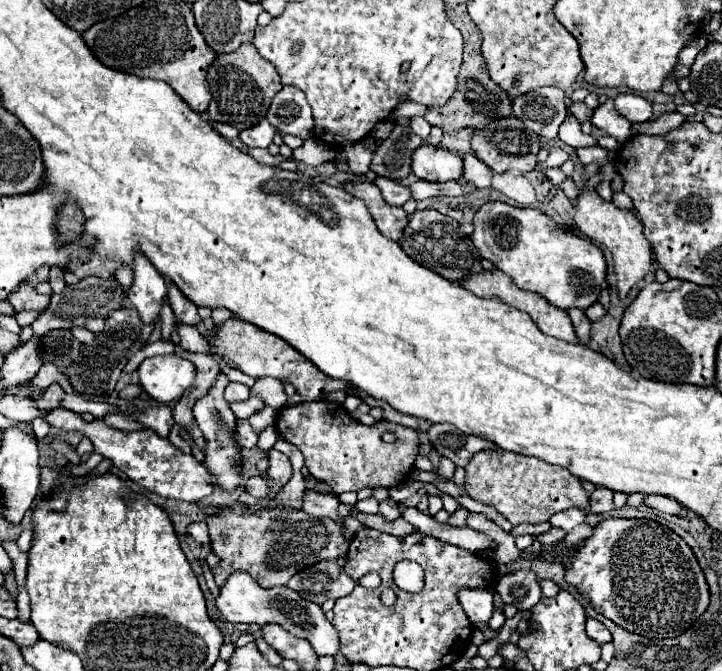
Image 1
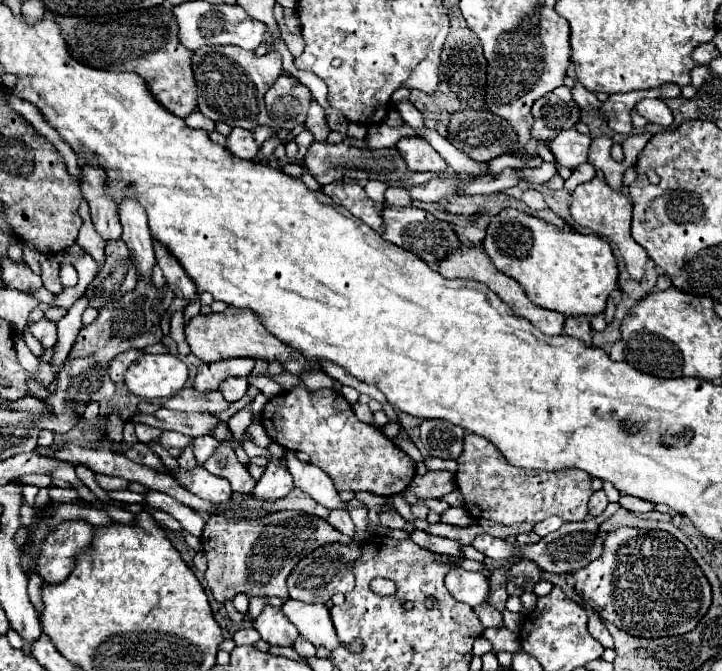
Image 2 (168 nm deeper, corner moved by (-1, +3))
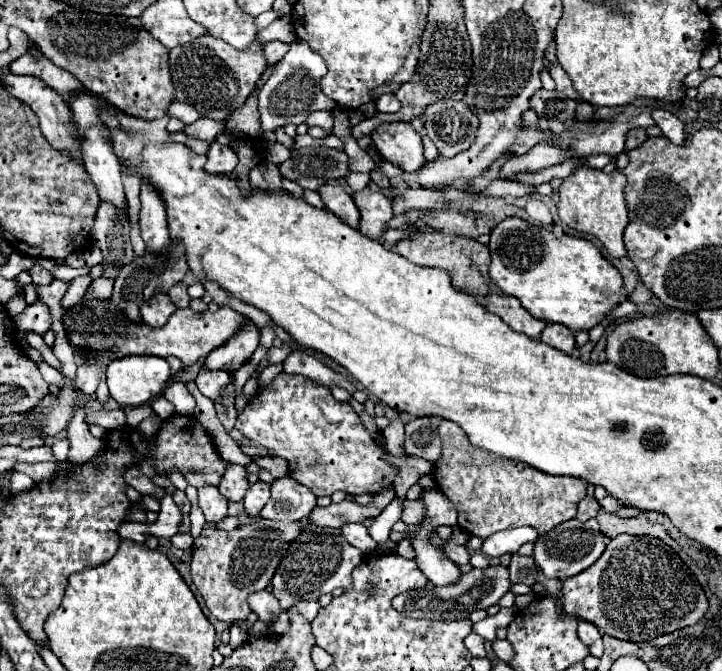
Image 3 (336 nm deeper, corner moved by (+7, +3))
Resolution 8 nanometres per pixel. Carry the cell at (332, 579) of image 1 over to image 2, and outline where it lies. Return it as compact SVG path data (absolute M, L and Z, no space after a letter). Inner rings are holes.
M324 545L306 555L288 575L288 591L292 599L300 599L306 603L326 603L332 595L336 593L348 593L354 589L354 573L352 573L352 563L354 559L360 557L360 547L358 545Z

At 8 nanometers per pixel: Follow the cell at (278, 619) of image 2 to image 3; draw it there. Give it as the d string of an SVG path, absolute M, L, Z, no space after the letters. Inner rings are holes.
M264 589L260 593L252 593L252 597L248 597L248 603L250 603L252 611L258 615L258 619L264 621L266 625L272 623L278 617L278 613L282 611L276 597L268 589Z

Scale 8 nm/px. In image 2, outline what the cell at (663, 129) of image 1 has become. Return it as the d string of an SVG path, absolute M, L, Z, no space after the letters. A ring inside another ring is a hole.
M582 163L582 165L578 165L578 167L572 171L572 177L566 179L564 189L572 191L572 189L576 189L580 183L594 179L594 175L596 175L596 167L594 167L592 163Z

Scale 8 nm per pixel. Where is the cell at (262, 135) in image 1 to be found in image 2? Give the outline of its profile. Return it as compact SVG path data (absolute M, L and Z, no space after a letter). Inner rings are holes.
M232 129L232 133L228 135L226 149L228 149L234 157L240 157L240 159L256 159L258 143L256 143L252 131Z

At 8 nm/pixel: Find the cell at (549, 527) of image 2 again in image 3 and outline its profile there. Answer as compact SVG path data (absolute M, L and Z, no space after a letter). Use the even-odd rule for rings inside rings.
M518 527L518 529L508 529L508 531L500 531L494 533L492 537L484 539L482 545L482 553L486 557L502 557L502 555L514 555L520 545L528 543L528 541L536 541L538 539L538 531L532 527Z

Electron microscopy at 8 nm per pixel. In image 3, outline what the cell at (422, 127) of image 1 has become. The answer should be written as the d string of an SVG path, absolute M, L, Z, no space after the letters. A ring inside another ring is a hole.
M386 93L376 101L376 109L382 113L396 113L400 111L400 101L396 101L394 93Z

